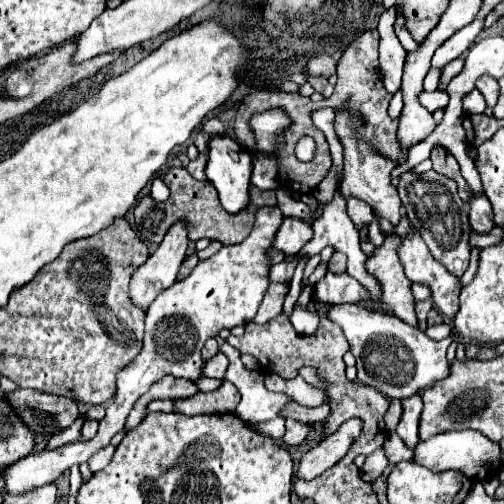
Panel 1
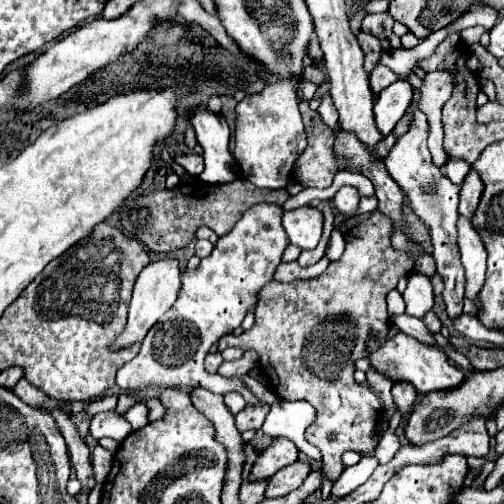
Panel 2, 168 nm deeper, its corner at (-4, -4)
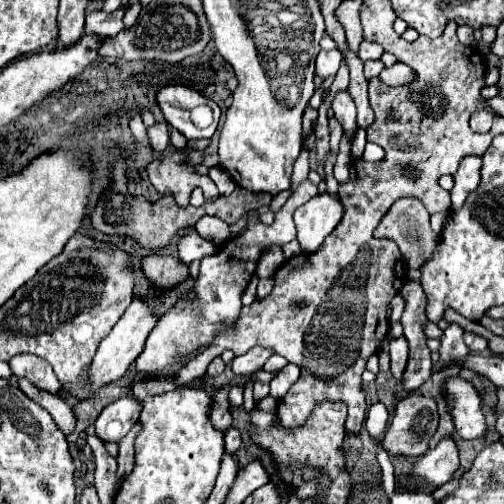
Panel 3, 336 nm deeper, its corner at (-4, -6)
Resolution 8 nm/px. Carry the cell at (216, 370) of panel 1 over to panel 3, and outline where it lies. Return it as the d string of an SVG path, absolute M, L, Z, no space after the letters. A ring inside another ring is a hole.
M255 346L251 348L247 354L241 354L241 356L235 356L233 364L231 364L231 370L235 374L253 374L257 370L263 368L265 360L273 354L271 348L263 348L263 346Z

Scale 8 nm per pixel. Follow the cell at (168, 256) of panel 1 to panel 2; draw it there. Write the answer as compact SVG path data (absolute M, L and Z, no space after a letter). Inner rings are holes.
M169 258L169 260L157 260L147 264L133 288L133 298L129 302L129 318L127 318L127 328L125 332L113 342L113 348L125 348L127 344L141 342L149 328L173 306L173 300L177 298L181 290L181 272L179 272L179 262Z

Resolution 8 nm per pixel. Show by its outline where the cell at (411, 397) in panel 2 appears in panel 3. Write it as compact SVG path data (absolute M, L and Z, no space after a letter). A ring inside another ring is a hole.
M397 338L389 342L391 346L391 374L393 380L397 384L401 384L401 376L403 376L403 368L407 366L407 356L409 356L409 346L405 338Z

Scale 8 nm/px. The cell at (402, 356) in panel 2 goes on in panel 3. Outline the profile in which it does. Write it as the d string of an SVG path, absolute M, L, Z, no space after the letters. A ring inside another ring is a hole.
M461 376L449 378L445 396L451 402L451 415L457 436L463 440L485 438L487 422L479 404L477 390Z

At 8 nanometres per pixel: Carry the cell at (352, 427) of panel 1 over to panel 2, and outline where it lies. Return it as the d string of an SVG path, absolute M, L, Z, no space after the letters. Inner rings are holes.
M301 460L279 470L275 476L269 478L267 498L277 498L277 496L285 496L285 494L293 492L295 488L299 488L307 480L309 474L311 474L311 464L301 462Z

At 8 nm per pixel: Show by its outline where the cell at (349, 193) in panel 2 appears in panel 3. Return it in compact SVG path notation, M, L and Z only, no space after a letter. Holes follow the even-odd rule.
M343 134L341 136L341 142L339 142L339 156L337 156L337 162L335 162L335 178L339 182L345 182L347 180L349 164L351 164L351 156L349 156L349 136Z

